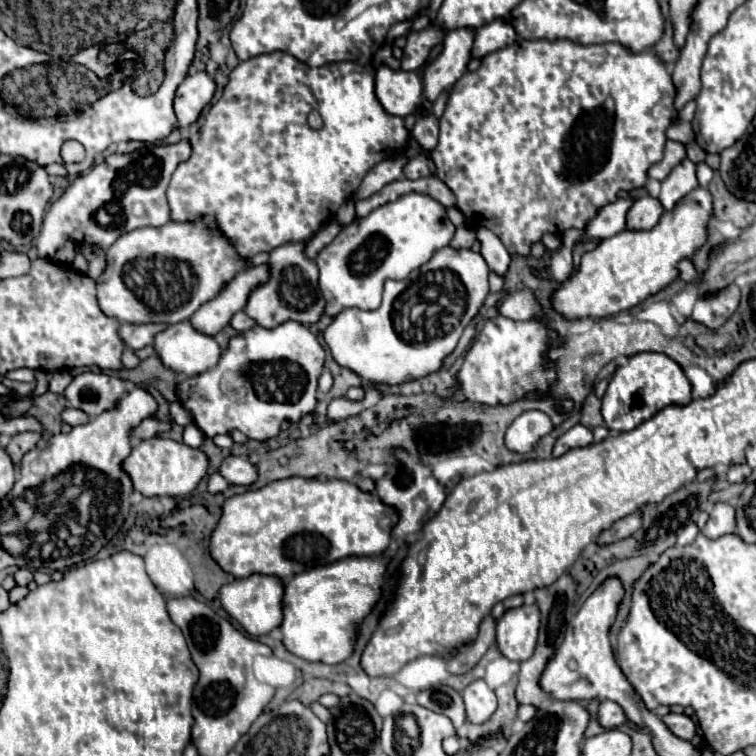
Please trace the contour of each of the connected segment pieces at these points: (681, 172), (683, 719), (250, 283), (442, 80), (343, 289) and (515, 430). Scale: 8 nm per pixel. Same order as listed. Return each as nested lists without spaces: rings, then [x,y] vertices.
[[[683,160],[679,166],[671,170],[671,174],[661,182],[661,194],[659,200],[665,210],[671,210],[685,194],[695,190],[699,186],[697,174],[695,174],[695,164],[691,160]]]
[[[669,712],[667,716],[663,716],[663,722],[667,724],[667,728],[669,728],[675,736],[679,736],[679,738],[683,738],[683,740],[691,740],[691,738],[695,736],[695,724],[693,724],[693,720],[691,720],[689,716],[685,716],[685,714],[673,714],[673,712]]]
[[[267,264],[247,268],[233,282],[229,282],[221,290],[219,296],[205,302],[191,316],[189,322],[195,326],[195,330],[199,330],[203,334],[209,334],[209,336],[217,334],[223,326],[229,324],[229,320],[235,312],[245,308],[251,290],[255,290],[255,286],[261,286],[263,282],[267,282],[267,278],[271,278],[271,270],[267,270]]]
[[[455,28],[447,32],[441,54],[427,64],[423,74],[423,94],[427,100],[433,102],[445,86],[451,88],[467,72],[475,34],[475,28]]]
[[[409,192],[403,198],[395,202],[387,202],[379,208],[375,208],[367,218],[355,218],[349,226],[341,228],[341,232],[335,236],[335,240],[325,246],[317,256],[317,266],[321,270],[319,274],[319,288],[323,292],[323,298],[327,302],[325,314],[335,318],[345,308],[363,308],[363,310],[375,310],[381,304],[381,292],[385,280],[403,280],[407,274],[423,266],[435,250],[447,246],[455,234],[455,226],[447,216],[447,208],[433,200],[429,194]]]
[[[527,410],[519,414],[505,432],[505,446],[511,452],[531,452],[535,444],[553,430],[553,422],[541,410]]]

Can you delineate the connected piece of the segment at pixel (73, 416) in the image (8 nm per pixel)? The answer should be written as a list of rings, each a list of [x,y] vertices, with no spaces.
[[[67,408],[67,410],[63,410],[61,418],[63,418],[63,422],[69,424],[69,426],[79,426],[79,424],[89,422],[89,416],[87,416],[85,412],[81,412],[81,410],[75,410],[75,408]]]

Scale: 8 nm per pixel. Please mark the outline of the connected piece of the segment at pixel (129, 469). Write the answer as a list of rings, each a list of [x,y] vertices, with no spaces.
[[[155,436],[151,440],[135,442],[131,454],[123,462],[123,468],[131,476],[135,490],[143,496],[185,496],[193,492],[201,478],[207,474],[209,458],[199,448],[191,448],[171,438]]]

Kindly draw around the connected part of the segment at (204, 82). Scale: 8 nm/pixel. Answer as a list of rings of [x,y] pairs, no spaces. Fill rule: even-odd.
[[[199,70],[199,74],[187,76],[179,84],[175,92],[175,114],[181,128],[191,126],[199,118],[201,110],[211,102],[215,88],[217,84],[213,76],[209,76],[205,70]]]

